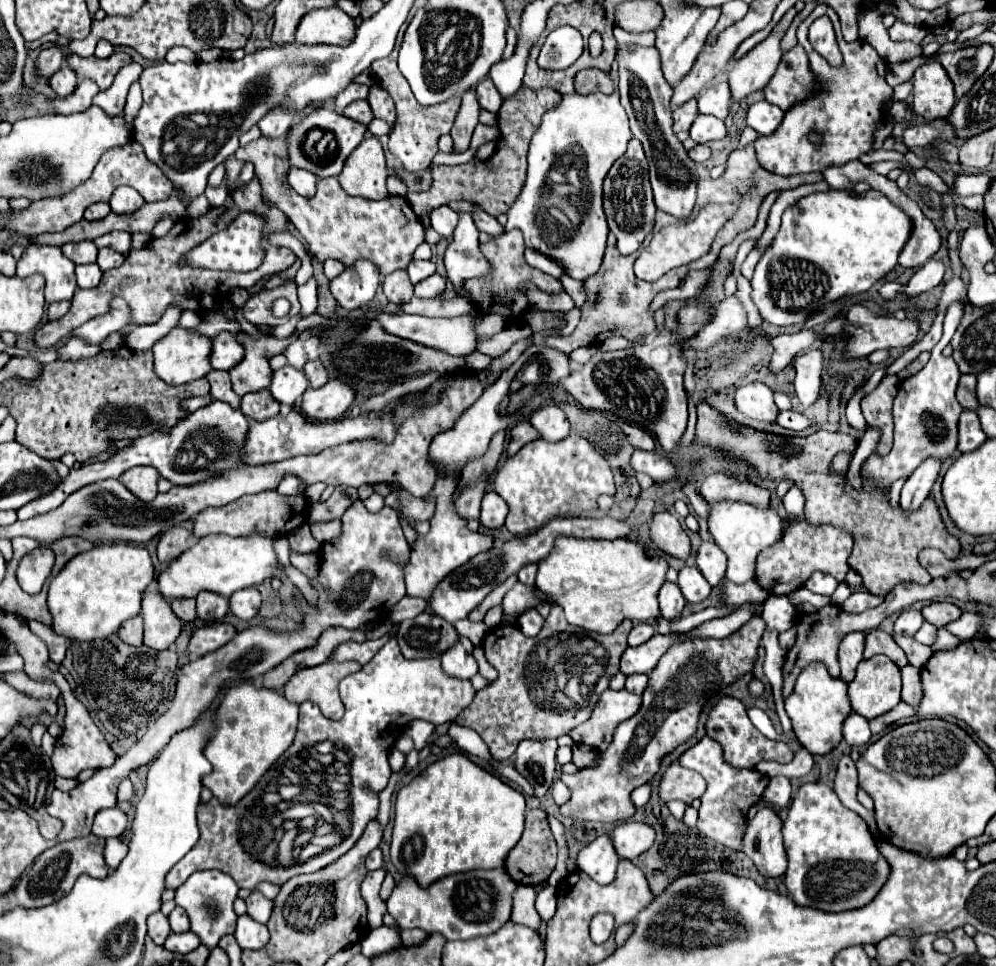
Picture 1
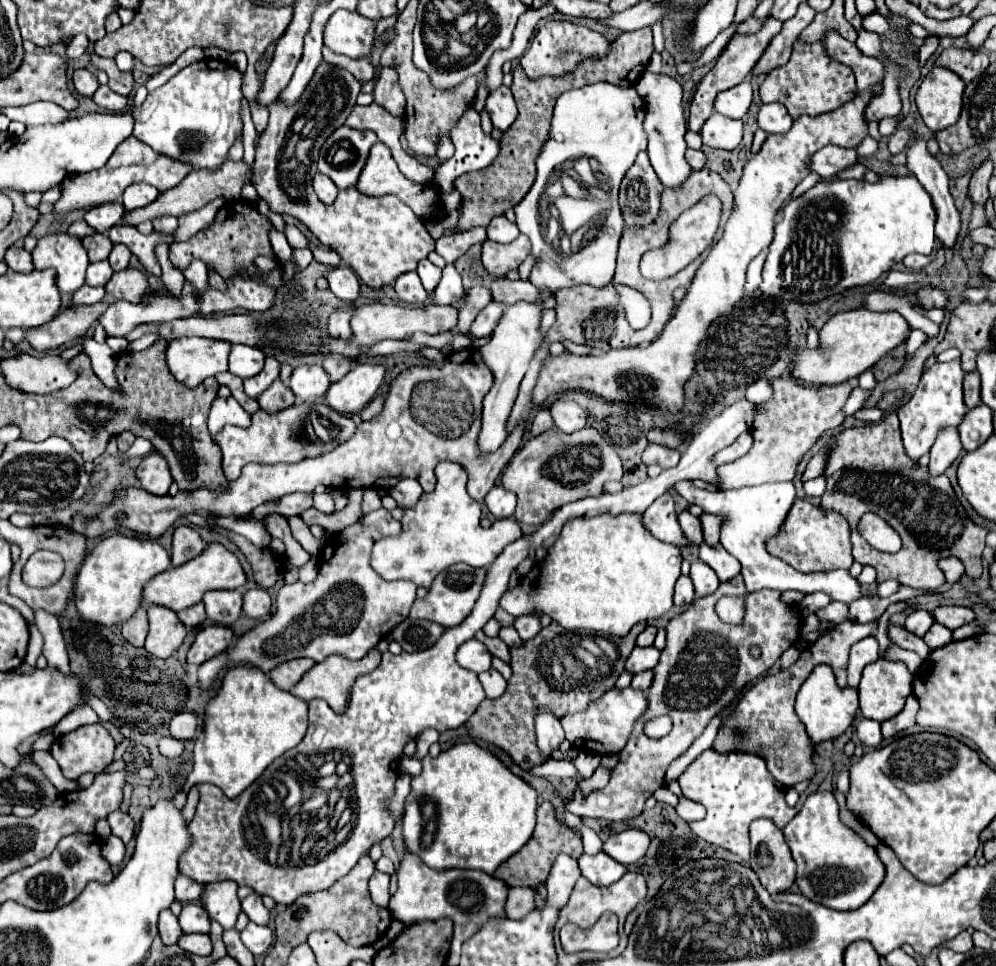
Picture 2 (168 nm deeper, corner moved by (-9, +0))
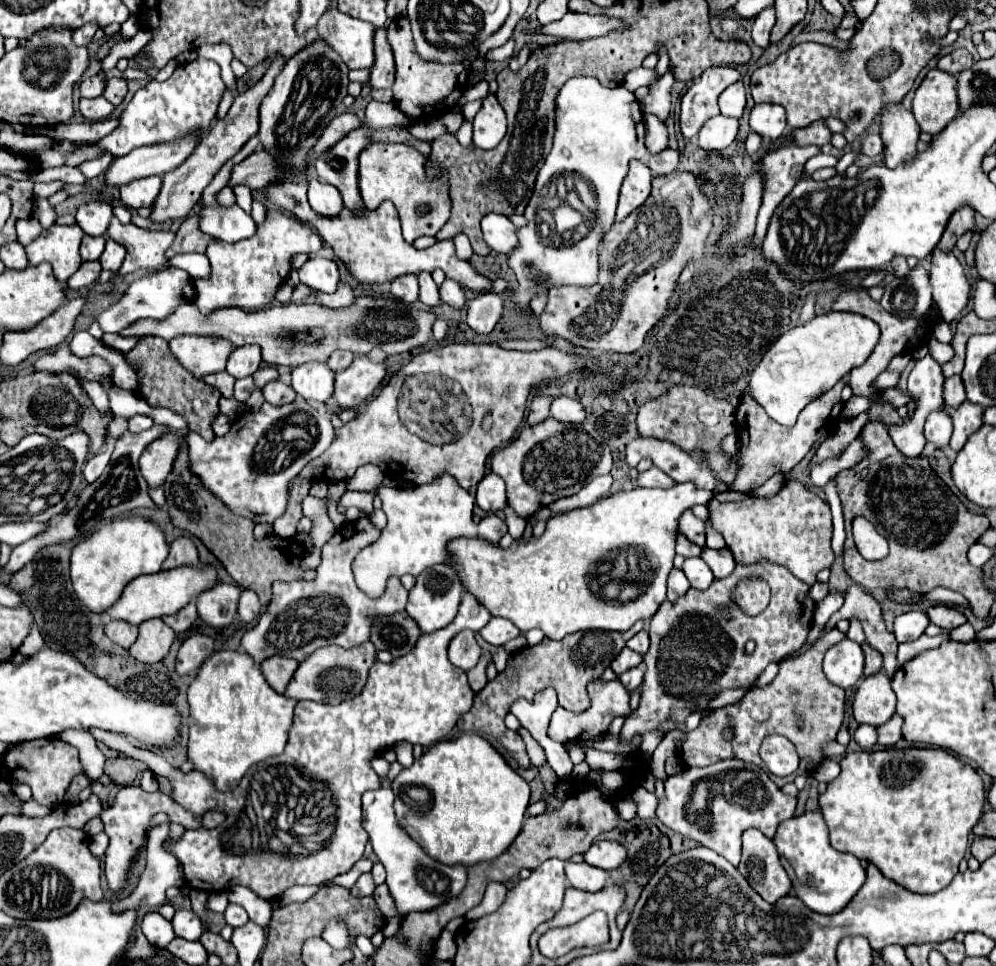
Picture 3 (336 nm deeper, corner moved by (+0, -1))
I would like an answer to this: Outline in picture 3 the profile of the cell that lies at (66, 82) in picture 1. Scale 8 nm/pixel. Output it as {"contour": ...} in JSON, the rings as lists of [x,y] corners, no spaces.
{"contour":[[[91,76],[91,78],[87,78],[87,80],[83,80],[81,82],[81,86],[79,86],[79,90],[81,90],[81,96],[83,98],[95,98],[95,96],[101,96],[103,94],[103,90],[105,90],[105,78],[103,76]]]}

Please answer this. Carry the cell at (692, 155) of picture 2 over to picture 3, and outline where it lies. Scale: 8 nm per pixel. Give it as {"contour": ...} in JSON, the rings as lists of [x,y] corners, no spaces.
{"contour":[[[671,148],[663,150],[663,154],[653,154],[647,160],[647,166],[651,168],[653,174],[671,174],[677,170],[677,164],[679,164],[679,152]]]}

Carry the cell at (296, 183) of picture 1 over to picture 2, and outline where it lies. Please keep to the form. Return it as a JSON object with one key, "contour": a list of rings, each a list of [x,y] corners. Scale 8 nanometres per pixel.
{"contour":[[[316,173],[316,175],[314,175],[312,187],[314,187],[318,199],[320,199],[322,203],[326,203],[326,205],[330,205],[330,203],[336,199],[336,195],[338,195],[336,185],[332,185],[332,181],[328,181],[328,177],[324,177],[322,173]]]}

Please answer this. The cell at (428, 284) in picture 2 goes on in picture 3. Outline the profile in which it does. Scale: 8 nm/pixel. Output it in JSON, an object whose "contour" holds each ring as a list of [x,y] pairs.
{"contour":[[[427,272],[419,274],[419,286],[421,286],[419,300],[421,300],[423,304],[427,304],[427,306],[431,306],[431,308],[441,304],[441,298],[439,298],[439,288],[437,288],[437,284],[433,282],[431,274],[427,274]]]}

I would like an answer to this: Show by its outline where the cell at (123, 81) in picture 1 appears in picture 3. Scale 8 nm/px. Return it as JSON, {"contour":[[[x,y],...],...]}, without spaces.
{"contour":[[[99,96],[99,98],[91,98],[91,100],[81,98],[79,110],[81,110],[81,114],[83,114],[87,120],[95,122],[95,120],[105,120],[105,118],[109,118],[109,114],[115,110],[115,106],[113,106],[111,102],[107,102],[103,96]]]}

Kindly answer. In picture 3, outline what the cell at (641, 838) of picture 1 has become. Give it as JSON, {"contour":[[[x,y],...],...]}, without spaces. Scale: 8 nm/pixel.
{"contour":[[[593,842],[591,848],[583,854],[583,860],[595,868],[603,870],[615,870],[619,864],[623,864],[627,858],[627,852],[617,842]]]}

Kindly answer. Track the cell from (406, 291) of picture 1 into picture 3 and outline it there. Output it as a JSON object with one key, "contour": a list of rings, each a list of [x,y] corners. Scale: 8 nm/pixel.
{"contour":[[[407,274],[407,276],[399,276],[391,282],[391,292],[395,298],[405,300],[405,302],[415,302],[419,296],[419,284],[417,284],[417,276],[415,274]]]}

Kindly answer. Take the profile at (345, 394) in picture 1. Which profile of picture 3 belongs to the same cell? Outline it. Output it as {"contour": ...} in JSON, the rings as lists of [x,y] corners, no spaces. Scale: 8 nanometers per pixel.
{"contour":[[[367,356],[355,358],[355,362],[335,374],[335,400],[341,408],[357,408],[387,376],[387,366],[369,360]]]}

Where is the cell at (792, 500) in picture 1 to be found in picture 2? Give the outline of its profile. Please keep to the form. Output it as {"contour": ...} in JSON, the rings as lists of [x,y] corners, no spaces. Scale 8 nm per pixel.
{"contour":[[[816,477],[816,479],[810,479],[804,483],[804,491],[810,499],[816,499],[816,497],[822,497],[826,489],[826,479],[824,477]]]}

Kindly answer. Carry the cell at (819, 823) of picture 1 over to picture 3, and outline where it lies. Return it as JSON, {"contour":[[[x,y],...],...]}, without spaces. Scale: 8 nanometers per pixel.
{"contour":[[[805,812],[803,816],[781,822],[773,838],[777,852],[789,872],[793,872],[793,890],[797,898],[813,912],[835,914],[841,912],[857,890],[865,884],[865,870],[853,854],[837,852],[827,838],[827,826],[819,812]]]}

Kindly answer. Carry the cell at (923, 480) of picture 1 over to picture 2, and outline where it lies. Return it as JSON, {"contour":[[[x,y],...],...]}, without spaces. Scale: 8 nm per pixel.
{"contour":[[[942,429],[938,433],[936,443],[932,445],[928,471],[932,475],[944,475],[944,471],[956,461],[960,451],[962,451],[962,443],[958,437],[958,429]]]}

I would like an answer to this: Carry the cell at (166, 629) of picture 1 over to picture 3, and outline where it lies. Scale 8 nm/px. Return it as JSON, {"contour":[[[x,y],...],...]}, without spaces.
{"contour":[[[161,618],[145,620],[139,626],[139,638],[129,648],[129,654],[143,664],[155,664],[167,656],[173,640],[175,632]]]}

